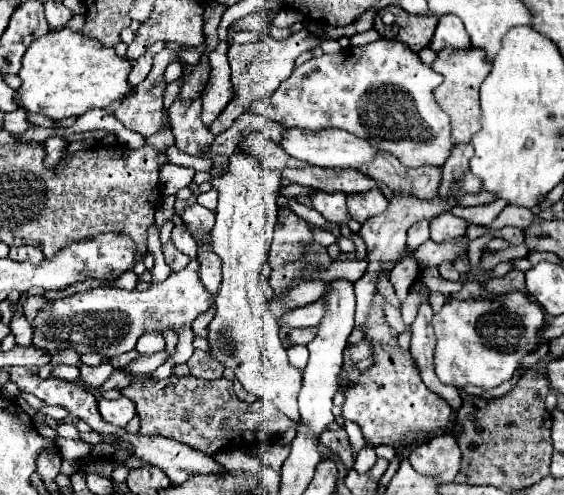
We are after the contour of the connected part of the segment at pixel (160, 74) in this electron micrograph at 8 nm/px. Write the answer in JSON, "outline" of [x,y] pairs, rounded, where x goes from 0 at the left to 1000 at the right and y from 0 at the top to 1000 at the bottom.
{"outline":[[[287,101],[273,113],[273,129],[266,149],[252,170],[238,178],[238,186],[220,198],[202,234],[234,267],[252,271],[255,279],[277,271],[287,259],[294,238],[287,218],[287,194],[294,182],[291,170],[291,141],[305,121],[319,121],[305,101]]]}

